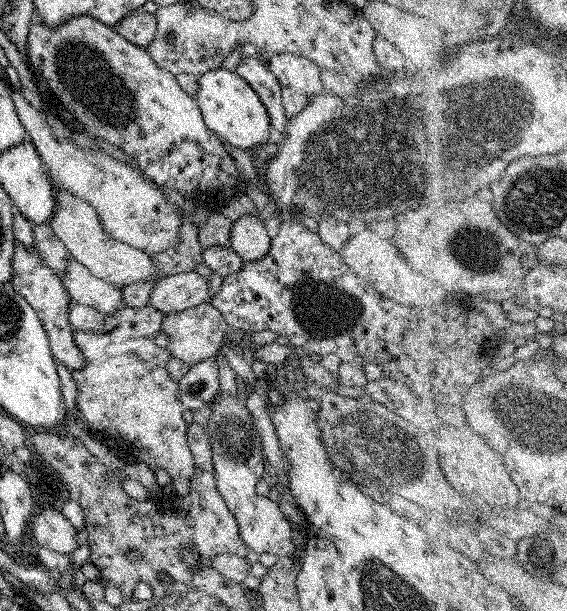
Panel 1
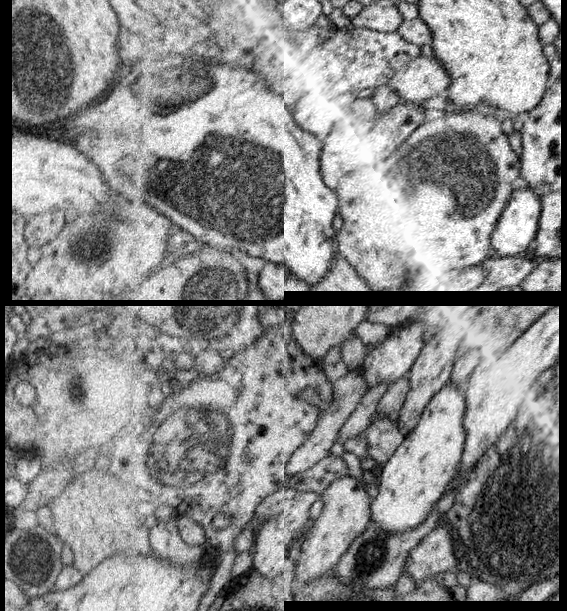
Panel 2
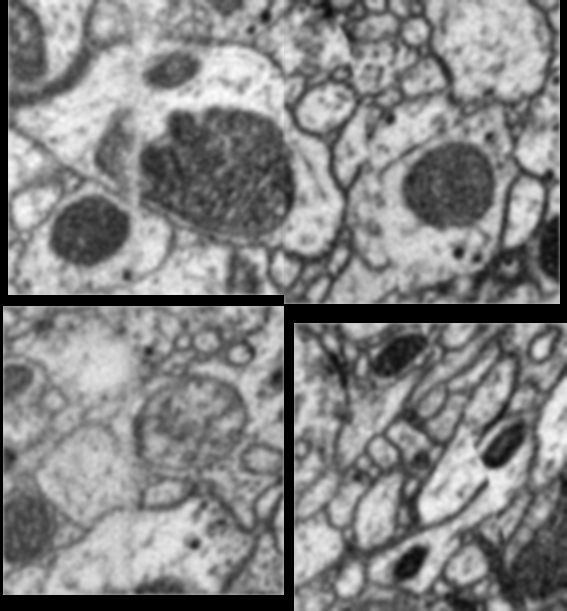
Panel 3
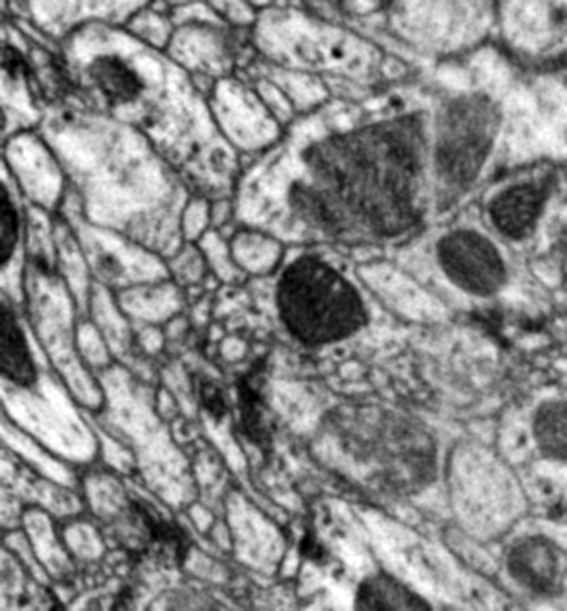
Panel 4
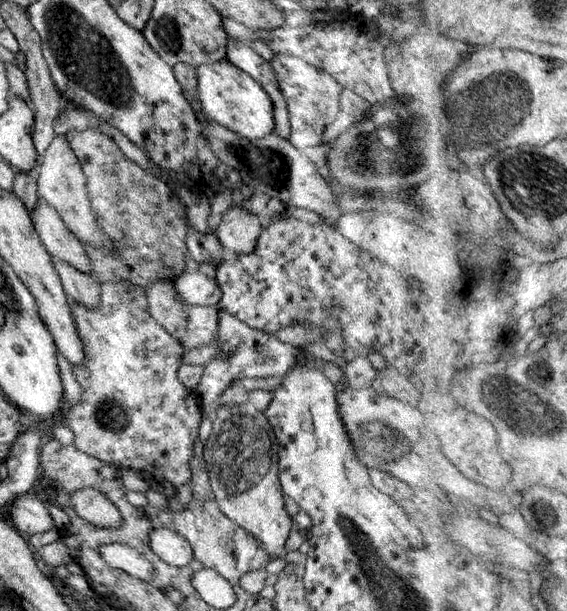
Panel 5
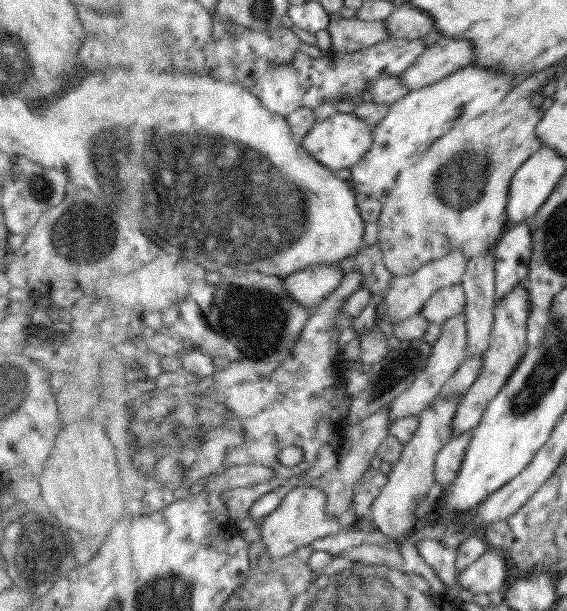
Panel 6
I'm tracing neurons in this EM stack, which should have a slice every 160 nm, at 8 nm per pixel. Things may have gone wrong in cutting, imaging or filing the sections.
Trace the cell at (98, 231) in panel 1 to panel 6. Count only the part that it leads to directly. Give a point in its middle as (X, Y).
(407, 295)

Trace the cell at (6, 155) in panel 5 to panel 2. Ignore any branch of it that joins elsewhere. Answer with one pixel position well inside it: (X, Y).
(518, 228)

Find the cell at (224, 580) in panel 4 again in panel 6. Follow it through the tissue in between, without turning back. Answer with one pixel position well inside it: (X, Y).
(382, 556)

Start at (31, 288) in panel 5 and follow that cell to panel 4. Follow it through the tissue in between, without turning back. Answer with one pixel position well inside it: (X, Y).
(50, 314)

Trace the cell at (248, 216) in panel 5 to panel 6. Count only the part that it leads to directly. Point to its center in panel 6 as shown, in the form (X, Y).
(311, 285)

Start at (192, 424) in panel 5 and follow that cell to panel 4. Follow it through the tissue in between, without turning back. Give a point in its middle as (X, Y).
(129, 415)

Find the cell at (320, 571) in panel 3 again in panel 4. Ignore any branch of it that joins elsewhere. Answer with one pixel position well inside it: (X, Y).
(256, 543)

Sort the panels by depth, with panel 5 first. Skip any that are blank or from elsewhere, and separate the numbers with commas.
5, 1, 4, 6, 3, 2

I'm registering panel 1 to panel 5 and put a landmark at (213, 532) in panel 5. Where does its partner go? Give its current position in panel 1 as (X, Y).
(199, 507)

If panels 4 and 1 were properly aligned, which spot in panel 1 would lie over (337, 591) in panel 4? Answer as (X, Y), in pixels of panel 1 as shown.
(340, 589)

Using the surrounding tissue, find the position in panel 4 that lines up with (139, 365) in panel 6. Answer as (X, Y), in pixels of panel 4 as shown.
(416, 388)

